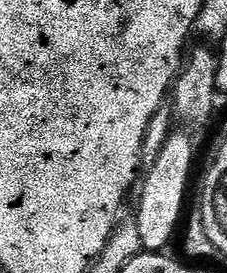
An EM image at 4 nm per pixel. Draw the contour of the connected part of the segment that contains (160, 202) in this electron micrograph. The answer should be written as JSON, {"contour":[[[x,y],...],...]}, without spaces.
{"contour":[[[178,131],[171,132],[170,138],[164,143],[164,147],[160,151],[158,157],[153,158],[150,170],[147,168],[144,173],[144,180],[141,182],[142,194],[138,197],[138,218],[136,224],[140,231],[140,243],[143,250],[146,251],[162,251],[165,250],[165,245],[170,240],[175,240],[176,234],[180,229],[180,222],[182,219],[182,208],[186,205],[188,194],[186,188],[190,185],[190,172],[194,169],[194,145],[190,142],[191,134],[189,132],[178,133]]]}

